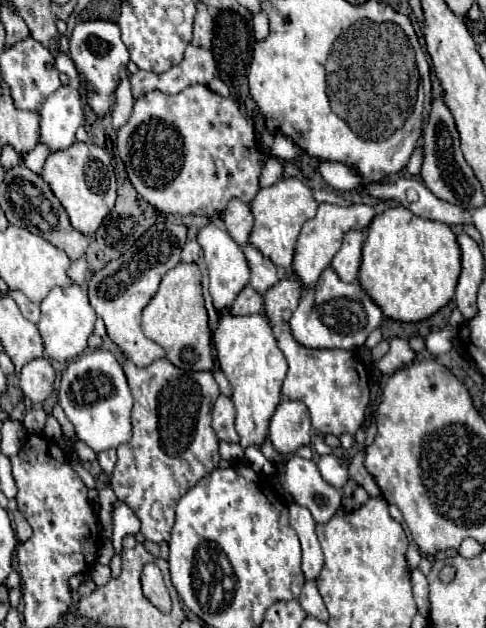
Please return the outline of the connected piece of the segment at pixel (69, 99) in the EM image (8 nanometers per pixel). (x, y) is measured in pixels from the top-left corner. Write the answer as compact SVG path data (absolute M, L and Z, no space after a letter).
M61 86L53 92L39 110L41 142L51 150L69 148L75 142L75 132L85 122L81 92L71 86Z

